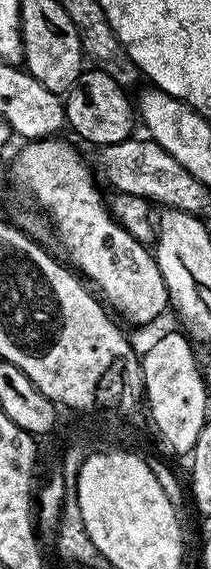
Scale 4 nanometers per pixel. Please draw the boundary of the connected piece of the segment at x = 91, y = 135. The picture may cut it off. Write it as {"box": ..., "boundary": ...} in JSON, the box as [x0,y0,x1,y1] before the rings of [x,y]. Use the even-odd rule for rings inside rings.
{"box":[63,68,138,147],"boundary":[[[85,68],[63,98],[67,128],[72,128],[82,140],[89,141],[93,147],[129,140],[133,136],[132,128],[138,125],[138,117],[134,112],[133,98],[131,101],[124,93],[127,93],[125,86],[110,79],[110,75],[106,75],[101,69]]]}

